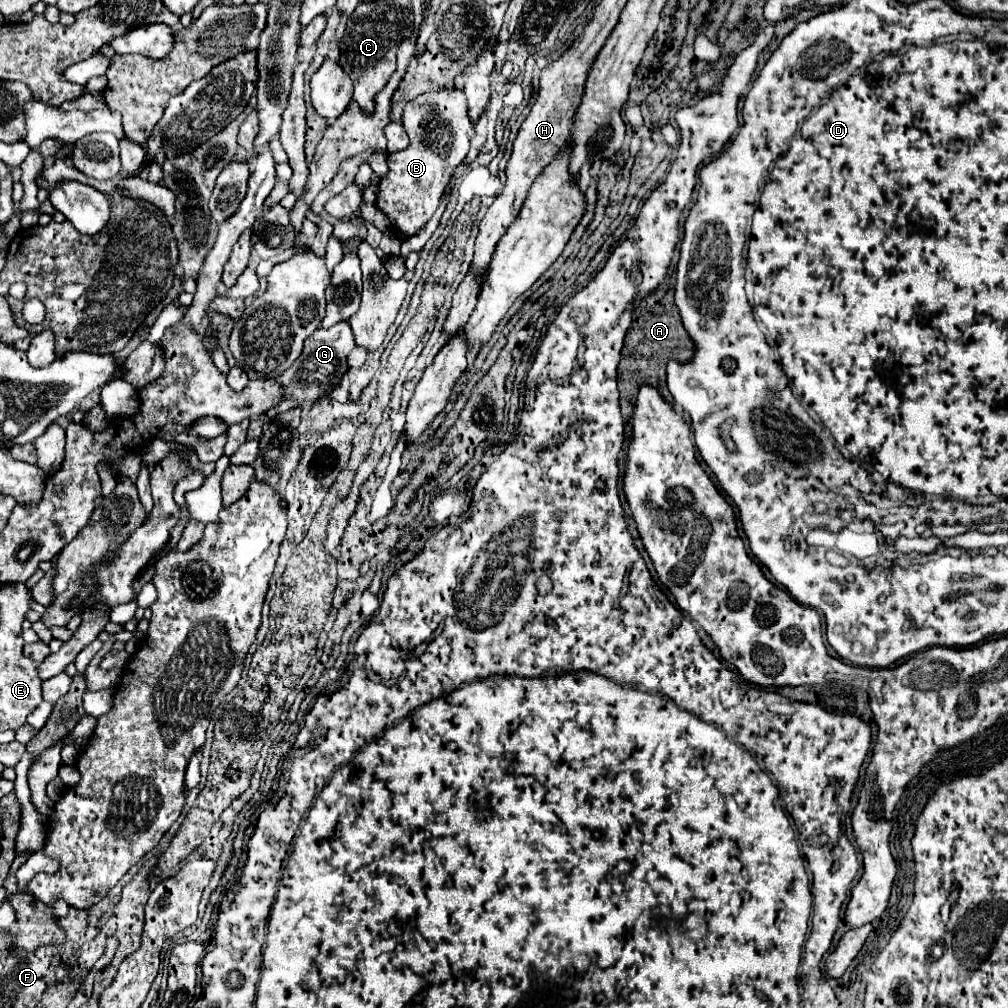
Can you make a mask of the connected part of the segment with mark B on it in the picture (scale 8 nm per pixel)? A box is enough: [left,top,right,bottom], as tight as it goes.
[377,88,475,238]

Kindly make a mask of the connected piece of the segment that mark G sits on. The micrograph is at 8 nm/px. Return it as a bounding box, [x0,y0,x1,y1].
[281,322,355,402]

